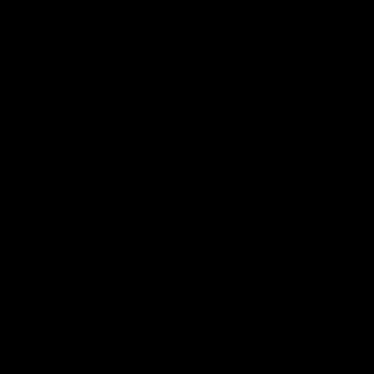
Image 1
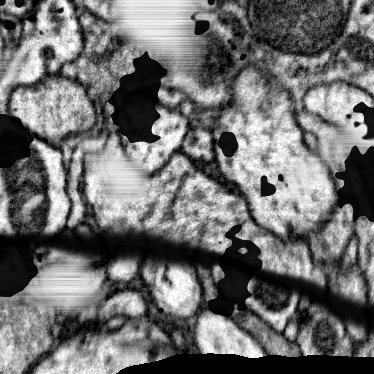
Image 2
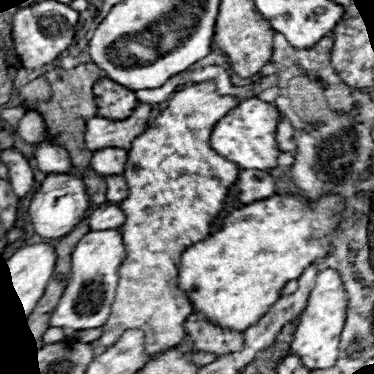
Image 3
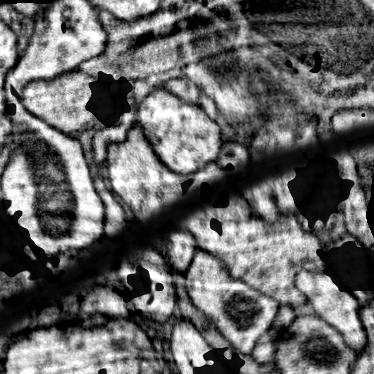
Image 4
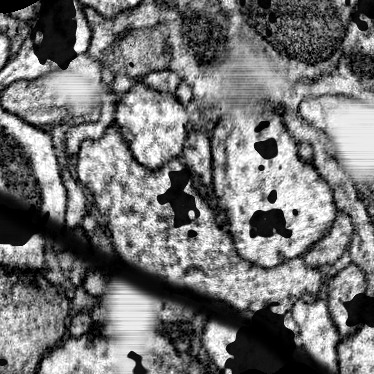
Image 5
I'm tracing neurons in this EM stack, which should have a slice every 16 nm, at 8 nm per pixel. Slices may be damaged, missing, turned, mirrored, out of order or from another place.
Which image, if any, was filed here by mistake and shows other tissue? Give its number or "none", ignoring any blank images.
none

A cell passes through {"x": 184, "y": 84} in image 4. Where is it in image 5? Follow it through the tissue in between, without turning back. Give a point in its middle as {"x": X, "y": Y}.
{"x": 163, "y": 82}

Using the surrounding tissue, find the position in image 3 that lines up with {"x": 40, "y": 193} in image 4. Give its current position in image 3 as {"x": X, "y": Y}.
{"x": 140, "y": 36}

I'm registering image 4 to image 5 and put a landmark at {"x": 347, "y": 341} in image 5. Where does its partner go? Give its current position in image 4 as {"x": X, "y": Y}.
{"x": 369, "y": 308}

